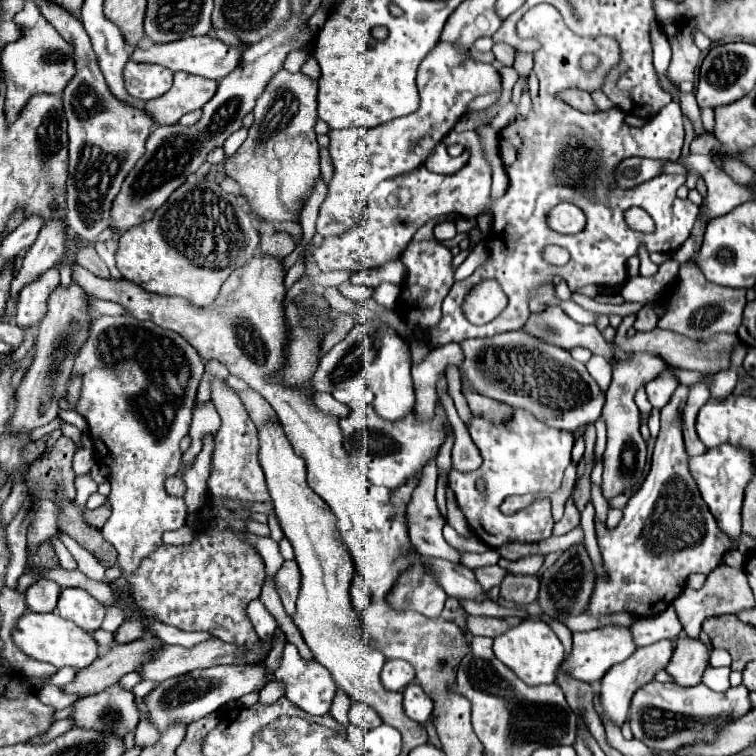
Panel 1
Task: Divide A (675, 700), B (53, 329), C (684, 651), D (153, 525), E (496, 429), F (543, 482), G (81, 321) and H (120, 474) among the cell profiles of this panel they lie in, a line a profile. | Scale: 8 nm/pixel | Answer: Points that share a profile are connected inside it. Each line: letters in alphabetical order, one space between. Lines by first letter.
A
B G
C
D H
E F

